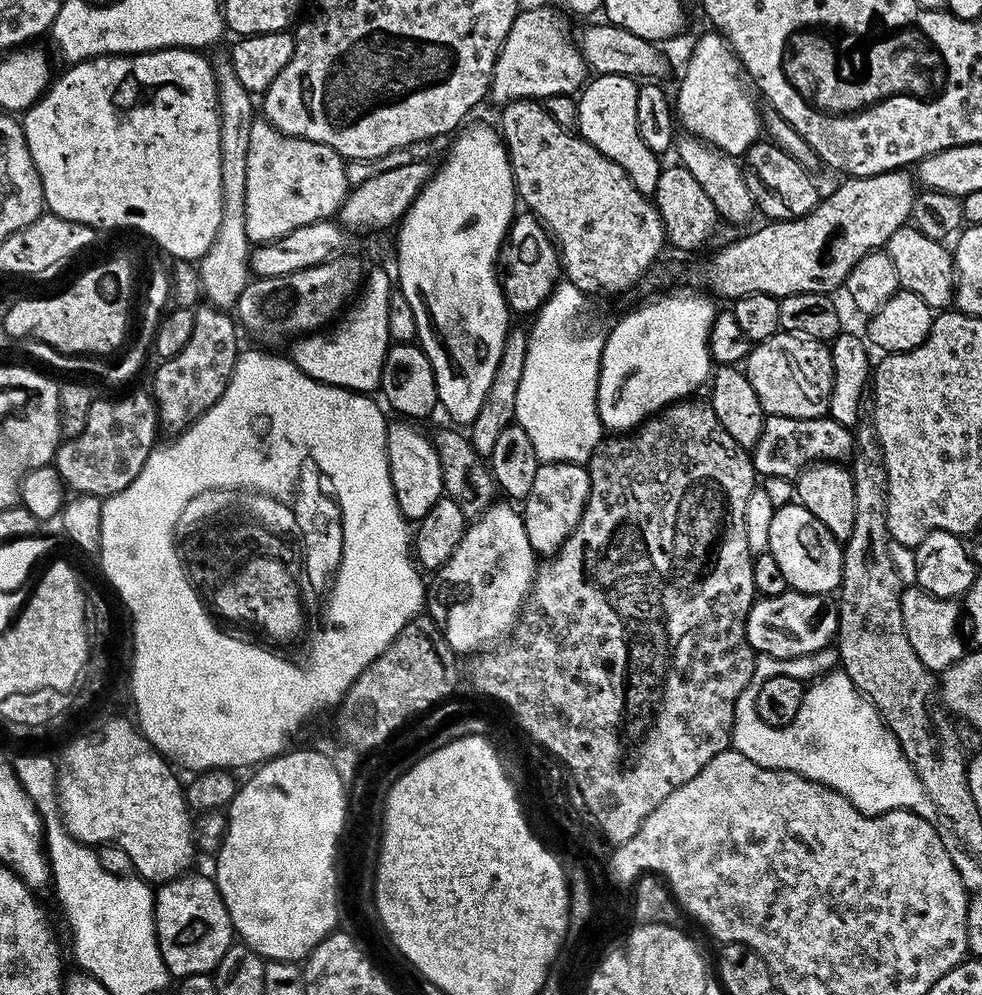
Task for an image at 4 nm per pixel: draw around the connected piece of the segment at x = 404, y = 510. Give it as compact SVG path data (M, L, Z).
M404 418L393 419L388 426L386 438L386 458L390 470L390 482L394 486L394 498L398 502L398 510L409 522L418 522L445 495L442 482L442 466L438 462L438 454L432 445L431 435L423 432L420 426Z

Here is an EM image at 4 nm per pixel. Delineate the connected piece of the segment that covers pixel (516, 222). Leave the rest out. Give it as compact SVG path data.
M524 210L513 216L508 227L508 236L500 248L498 261L500 287L504 290L504 301L513 313L531 317L550 298L552 291L562 280L560 250L551 232L535 214Z

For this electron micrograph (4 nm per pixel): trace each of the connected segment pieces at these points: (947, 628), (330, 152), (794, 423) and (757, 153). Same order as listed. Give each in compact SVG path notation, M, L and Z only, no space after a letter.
M908 586L901 591L900 601L906 638L910 638L910 646L914 646L914 654L922 658L922 666L926 666L934 674L942 674L966 655L964 640L960 637L962 608L961 605L959 608L956 600L943 600L926 590Z
M263 118L253 119L250 126L250 148L246 150L246 234L249 241L253 245L269 244L271 240L282 238L286 234L290 234L290 230L298 230L298 226L310 226L310 222L318 222L319 220L327 220L335 217L339 213L340 207L344 205L344 200L348 196L348 170L346 161L343 156L340 156L330 146L322 146L318 142L310 142L303 140L297 136L287 136L282 134L267 120Z
M768 416L764 421L764 429L758 438L756 447L751 449L752 464L761 477L777 476L792 480L800 475L805 468L817 462L844 462L851 457L854 451L854 436L849 425L840 424L831 416L818 418L782 418L781 416Z
M761 138L750 145L743 154L742 167L746 186L756 203L756 211L769 221L773 220L797 220L810 210L819 206L822 199L822 191L816 185L816 180L809 169L802 166L786 150L782 150L771 139Z

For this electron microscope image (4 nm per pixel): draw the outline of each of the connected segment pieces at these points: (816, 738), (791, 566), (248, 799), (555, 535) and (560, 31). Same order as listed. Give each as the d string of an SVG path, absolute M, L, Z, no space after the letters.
M843 670L832 672L829 676L822 677L813 688L809 687L804 693L804 701L797 716L783 728L768 725L759 716L756 700L757 693L752 690L742 693L738 698L731 743L735 751L758 762L758 766L763 768L796 772L808 780L833 788L865 816L883 816L885 812L893 812L901 808L907 812L917 812L927 820L937 819L934 802L930 802L922 782L914 774L910 762L904 756L899 742L896 741L896 735L880 717L880 711L857 690L852 679Z
M799 502L782 506L774 514L774 522L770 522L770 542L768 551L772 553L774 562L782 570L789 589L798 592L818 592L832 594L840 587L842 570L844 569L844 550L841 541L836 540Z
M307 750L301 752L285 751L279 756L259 765L256 776L239 785L237 794L226 809L228 829L224 832L224 841L220 844L220 853L216 856L214 879L220 888L222 898L228 907L235 935L243 943L249 944L258 955L268 960L303 961L325 938L337 931L332 920L336 918L336 884L332 873L332 855L336 853L336 836L340 836L340 824L344 824L344 792L340 792L340 780L336 780L336 771L328 768L328 760L320 760L320 755L311 756Z
M541 462L530 494L522 501L526 538L530 538L530 546L537 554L544 558L555 556L556 551L563 546L564 539L571 536L572 531L578 526L589 494L590 478L585 465Z
M555 7L528 8L517 12L510 34L506 34L502 50L492 71L490 100L503 106L512 100L543 102L554 94L579 93L590 76L577 41L568 33L568 24Z

